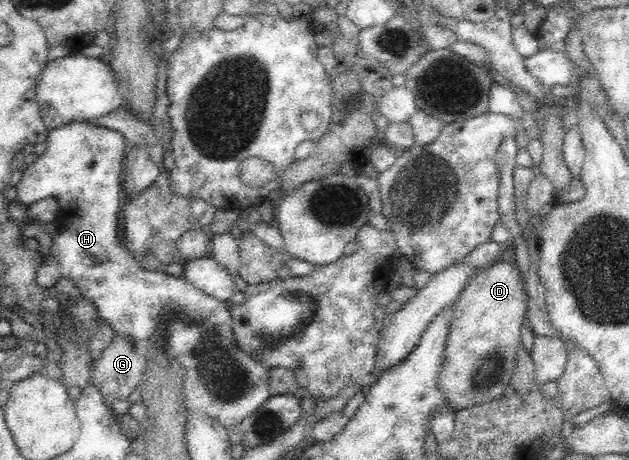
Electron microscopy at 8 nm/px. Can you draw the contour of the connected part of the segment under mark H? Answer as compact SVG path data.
M74 122L50 130L45 141L43 155L28 166L22 180L16 184L16 201L27 205L46 198L53 198L59 206L55 218L58 236L52 239L52 247L36 269L36 284L47 289L60 278L70 278L80 292L79 296L93 300L99 318L108 323L118 334L128 337L144 351L144 357L152 350L168 350L184 369L184 405L186 410L202 411L230 428L240 424L244 418L255 413L271 398L269 369L241 352L236 344L231 321L231 312L226 301L218 300L204 291L194 288L185 275L178 277L144 269L118 240L118 214L120 214L120 188L122 188L123 158L126 139L114 130L94 126L88 122Z

